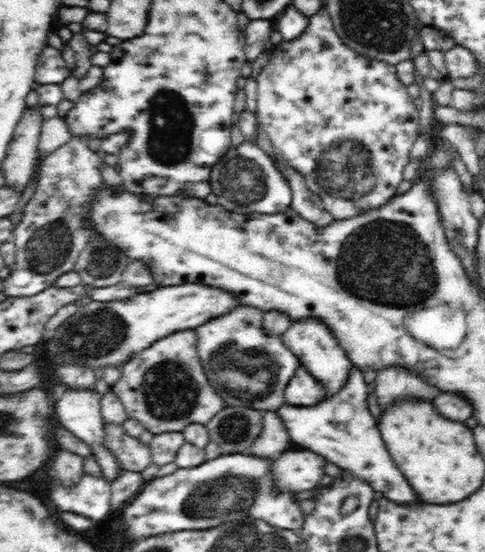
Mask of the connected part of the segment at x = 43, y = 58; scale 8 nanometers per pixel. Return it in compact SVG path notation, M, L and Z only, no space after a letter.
M45 47L38 56L35 67L35 83L38 84L61 84L67 77L71 76L69 67L65 63L62 52L55 47Z

